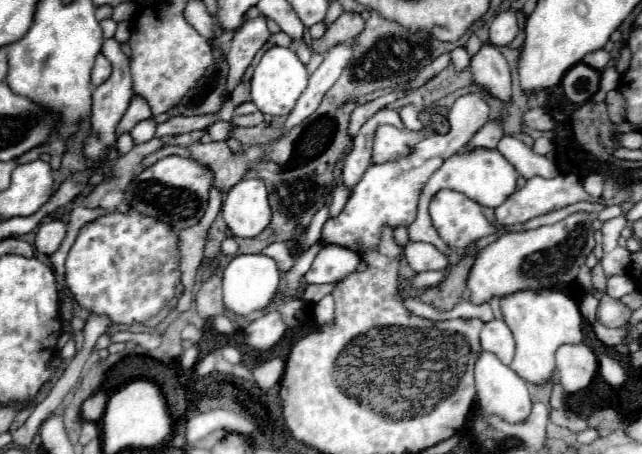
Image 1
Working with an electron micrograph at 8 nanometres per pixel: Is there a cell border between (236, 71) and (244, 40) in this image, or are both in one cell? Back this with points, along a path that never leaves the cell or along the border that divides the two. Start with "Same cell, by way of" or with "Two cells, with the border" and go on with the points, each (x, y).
Same cell, by way of (235, 51)

